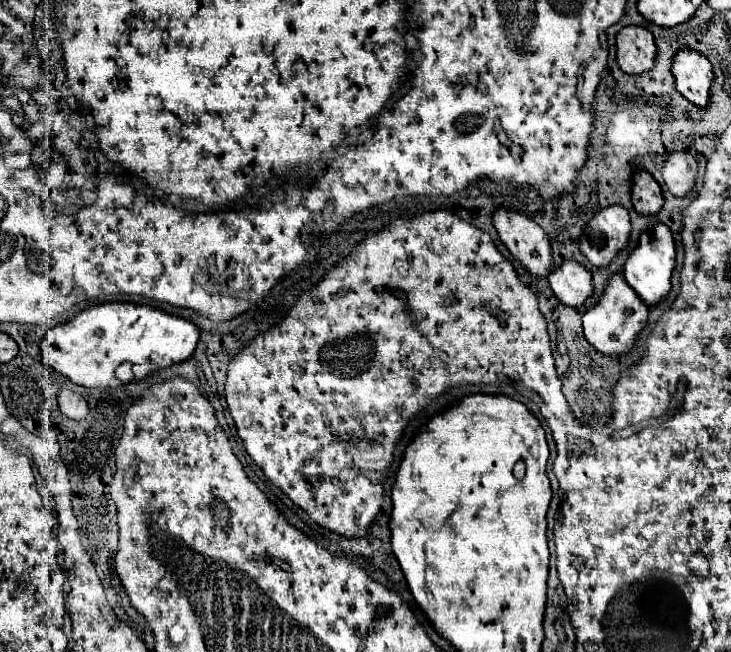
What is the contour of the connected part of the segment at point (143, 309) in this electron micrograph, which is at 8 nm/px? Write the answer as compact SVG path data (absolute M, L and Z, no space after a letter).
M107 302L91 306L71 320L57 324L41 342L43 364L51 366L71 382L85 388L115 388L121 380L115 378L115 368L129 360L137 380L147 374L187 360L199 338L199 328L179 316L165 314L153 306L137 306L129 302Z

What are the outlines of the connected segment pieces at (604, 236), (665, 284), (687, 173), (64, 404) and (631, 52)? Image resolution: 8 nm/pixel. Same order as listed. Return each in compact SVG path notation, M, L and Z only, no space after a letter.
M621 204L599 210L579 236L579 250L593 266L607 266L631 234L629 212Z
M655 224L653 228L645 230L639 236L639 244L631 250L625 268L623 268L623 276L627 280L627 284L641 296L641 300L647 306L653 306L657 302L661 302L669 290L671 290L671 272L675 268L675 244L673 244L673 234L669 230L669 226L665 224Z
M671 150L663 160L663 180L673 196L685 196L695 182L697 160L687 150Z
M69 388L59 390L57 400L59 400L59 410L71 420L83 420L87 416L87 412L89 412L85 398L81 394L69 390Z
M625 26L617 34L617 64L625 74L641 74L655 62L653 34L643 26Z

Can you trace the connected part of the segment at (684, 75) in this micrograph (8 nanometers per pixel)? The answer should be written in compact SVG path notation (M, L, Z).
M693 48L677 50L671 74L675 76L675 88L679 94L689 98L697 106L705 106L709 102L709 86L713 82L711 62Z

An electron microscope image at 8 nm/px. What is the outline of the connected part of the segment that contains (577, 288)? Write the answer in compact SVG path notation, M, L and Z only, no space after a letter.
M565 260L561 266L551 270L547 280L565 306L581 306L593 292L591 272L575 260Z

